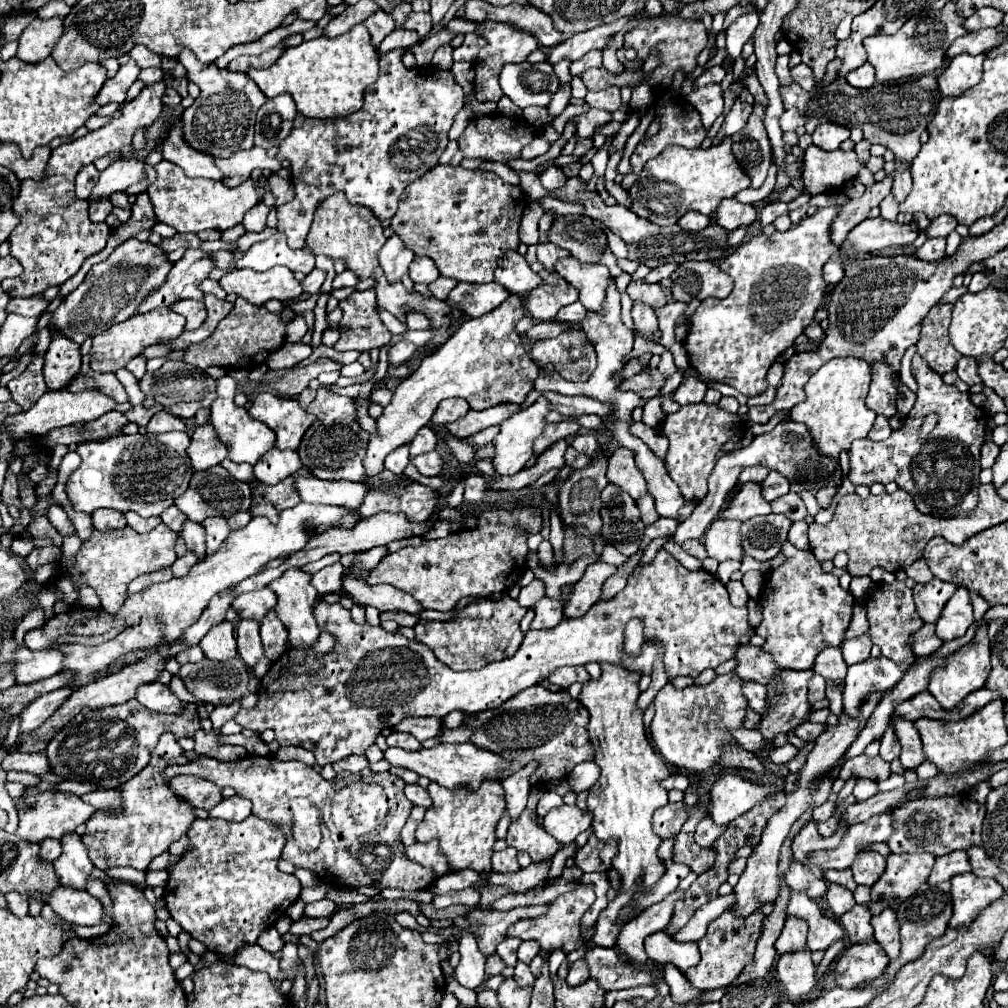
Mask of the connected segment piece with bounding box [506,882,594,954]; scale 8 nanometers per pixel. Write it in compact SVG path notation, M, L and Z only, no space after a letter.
M578 882L574 890L560 894L554 902L548 902L546 904L548 910L544 914L540 914L536 918L518 920L514 926L510 926L506 936L514 936L514 938L520 938L520 940L536 940L544 952L562 950L562 952L568 954L568 952L584 946L584 940L580 938L580 918L592 906L592 902L594 902L594 884Z

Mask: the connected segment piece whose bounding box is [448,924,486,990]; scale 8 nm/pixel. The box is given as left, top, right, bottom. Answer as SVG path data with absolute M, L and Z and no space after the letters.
M452 924L448 926L450 934L458 932L458 946L460 946L460 964L456 968L456 980L466 986L466 988L480 988L482 982L484 982L484 966L486 966L486 956L478 950L476 946L476 940L472 936L472 932L468 930L459 929Z

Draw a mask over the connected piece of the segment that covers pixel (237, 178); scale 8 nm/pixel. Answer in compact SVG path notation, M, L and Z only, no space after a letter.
M256 146L248 152L236 152L234 156L226 160L216 158L216 162L224 174L224 184L230 184L230 186L238 186L256 168L268 168L272 172L278 172L282 168L276 158L268 158L266 150L256 148Z

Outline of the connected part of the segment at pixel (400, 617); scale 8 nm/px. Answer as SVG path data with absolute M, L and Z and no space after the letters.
M382 612L380 620L394 620L398 626L414 626L418 622L418 618L404 612Z

